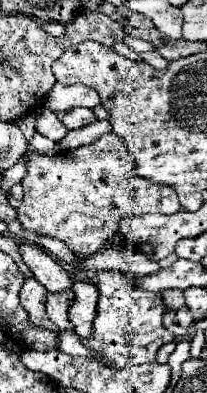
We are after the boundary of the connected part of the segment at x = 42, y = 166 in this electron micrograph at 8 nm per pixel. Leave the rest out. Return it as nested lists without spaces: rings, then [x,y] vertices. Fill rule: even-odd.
[[[104,134],[92,144],[84,144],[80,148],[60,152],[56,156],[38,156],[38,154],[32,154],[32,148],[30,148],[28,156],[30,156],[28,174],[22,180],[24,198],[20,208],[16,210],[18,220],[22,228],[30,232],[38,232],[38,234],[62,240],[78,256],[90,256],[102,250],[106,240],[118,232],[120,220],[128,216],[138,216],[148,212],[174,214],[182,208],[178,202],[178,196],[168,186],[158,186],[158,184],[146,182],[144,178],[134,178],[134,172],[132,172],[134,160],[130,158],[124,142],[114,134]]]

